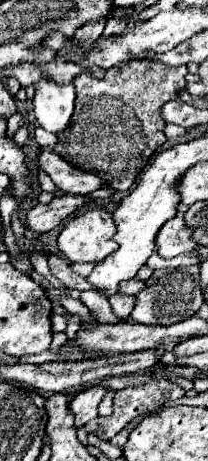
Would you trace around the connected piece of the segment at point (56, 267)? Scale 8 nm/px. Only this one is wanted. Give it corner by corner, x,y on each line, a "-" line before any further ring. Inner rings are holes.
48,257
48,265
50,265
50,271
70,289
78,289
78,291
86,291
86,289
94,289
94,285
90,285
84,277
80,277
78,273
72,271
70,263
62,257

